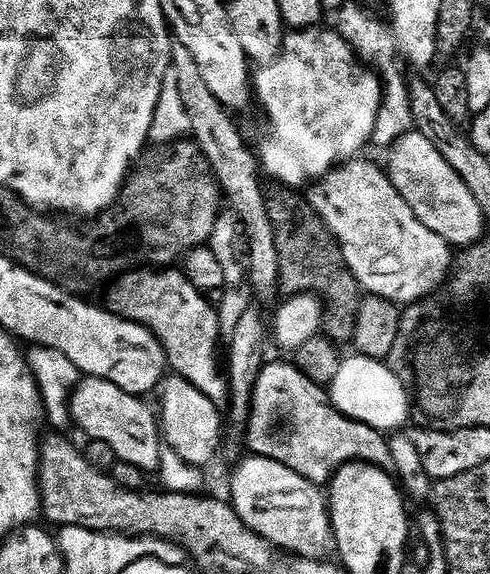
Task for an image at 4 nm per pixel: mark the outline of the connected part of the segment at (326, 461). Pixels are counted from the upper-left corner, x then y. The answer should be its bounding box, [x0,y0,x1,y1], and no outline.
[245,362,393,485]

